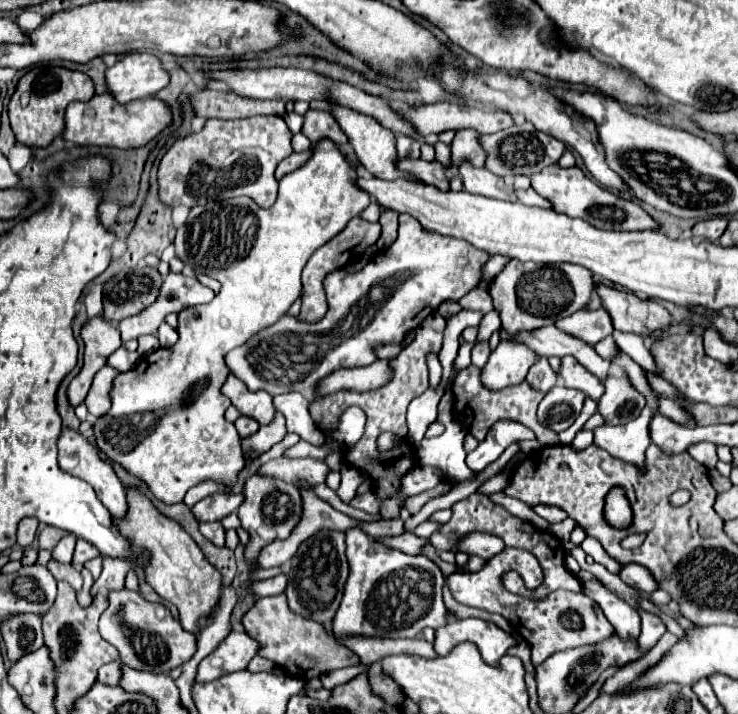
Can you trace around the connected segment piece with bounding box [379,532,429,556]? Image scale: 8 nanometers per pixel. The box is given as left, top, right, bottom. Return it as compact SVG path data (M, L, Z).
M413 532L403 534L403 536L393 536L393 538L379 538L379 540L385 542L387 546L391 546L395 550L401 550L405 554L411 554L411 556L421 556L423 554L423 546L429 544L429 540L417 538Z

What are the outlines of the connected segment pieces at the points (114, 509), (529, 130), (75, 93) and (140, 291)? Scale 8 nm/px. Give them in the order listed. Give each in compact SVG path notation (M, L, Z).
M61 428L57 446L59 446L59 466L61 466L65 472L69 472L71 476L77 476L77 478L89 482L89 484L93 486L93 490L97 492L99 500L101 500L101 502L105 504L105 508L111 512L111 516L123 516L123 514L125 514L125 508L127 508L125 486L123 486L123 482L117 478L117 474L113 472L111 464L99 456L99 450L97 450L83 434L79 434L77 430L71 430L71 428Z
M525 122L521 126L511 126L505 128L497 134L487 134L481 136L481 142L485 144L485 150L489 150L489 160L487 160L487 170L499 176L513 176L513 174L535 174L541 172L545 166L555 164L561 154L565 152L565 144L541 130L537 130L531 122Z
M39 66L29 70L17 86L17 92L13 94L9 102L9 120L13 134L19 144L25 144L29 148L45 148L49 146L57 136L63 134L65 128L65 108L69 102L89 102L95 94L93 82L87 74L65 70L65 68L51 68L51 66Z
M139 266L121 280L109 280L103 292L103 318L107 322L119 322L143 312L157 300L161 284L161 274L151 266Z

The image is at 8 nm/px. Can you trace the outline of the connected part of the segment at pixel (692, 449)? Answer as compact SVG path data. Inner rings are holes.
M697 442L697 444L691 444L689 448L687 448L687 452L699 462L699 464L703 464L703 466L707 466L707 468L715 468L715 464L717 464L717 454L715 454L715 444L711 444L711 442Z

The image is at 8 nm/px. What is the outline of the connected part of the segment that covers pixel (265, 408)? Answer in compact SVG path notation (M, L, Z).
M229 376L229 380L223 384L223 392L243 416L257 420L261 426L273 422L275 406L273 406L273 398L265 390L251 392L245 384L241 384L241 380Z

